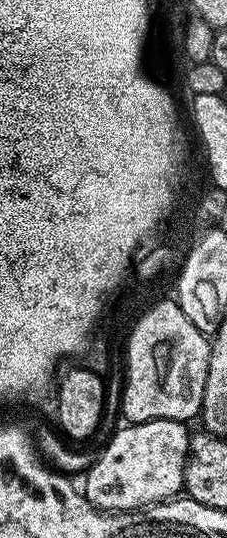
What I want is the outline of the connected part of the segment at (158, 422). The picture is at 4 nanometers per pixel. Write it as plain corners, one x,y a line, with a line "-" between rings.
154,419
153,421
145,421
144,423
132,423
130,425
123,425
123,428
112,437
107,443
107,448
103,452
94,456
94,463
87,468
83,487
81,483
82,494
86,495
87,500
99,511
138,511
151,507
155,503
163,503
166,499
176,498
183,491
183,470
187,464
187,449
189,446
189,430
187,431
188,424
178,419

